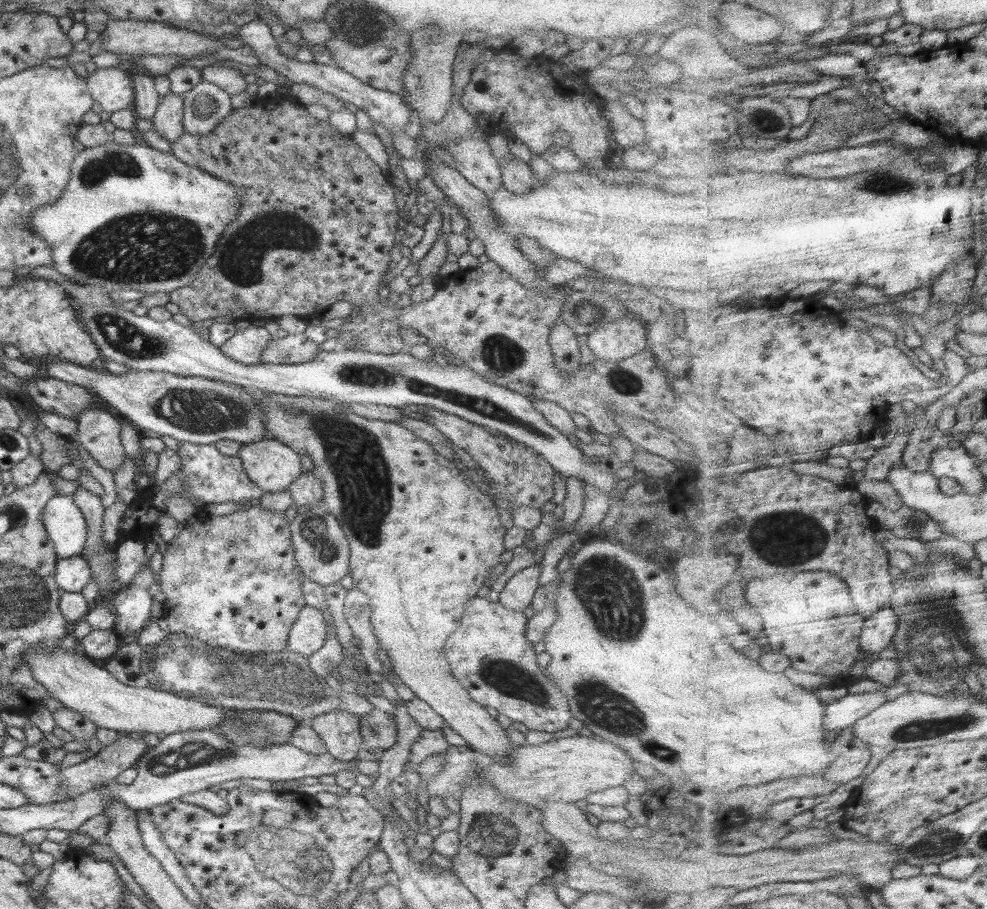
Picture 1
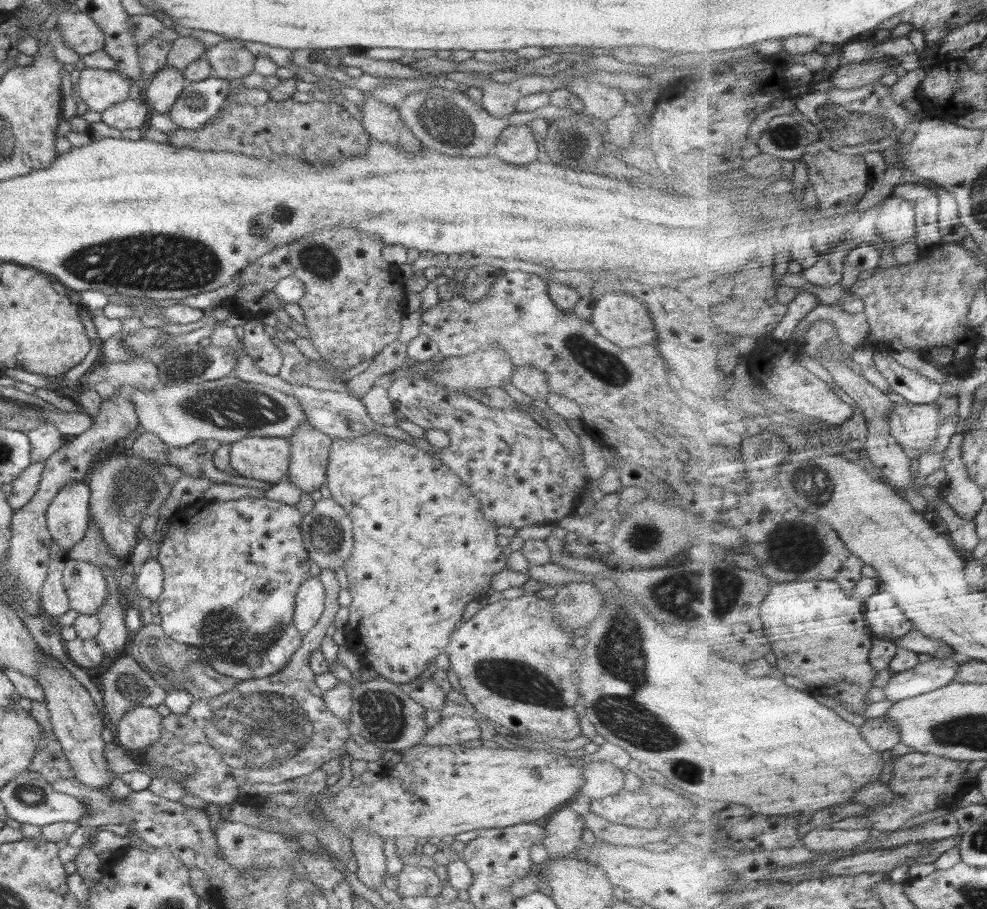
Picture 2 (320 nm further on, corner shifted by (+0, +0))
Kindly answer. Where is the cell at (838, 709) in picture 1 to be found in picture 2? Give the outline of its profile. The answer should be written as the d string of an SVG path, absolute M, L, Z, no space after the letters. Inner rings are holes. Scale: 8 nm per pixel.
M959 654L954 658L933 658L892 677L882 693L888 696L886 700L896 703L945 688L955 682L965 662Z

